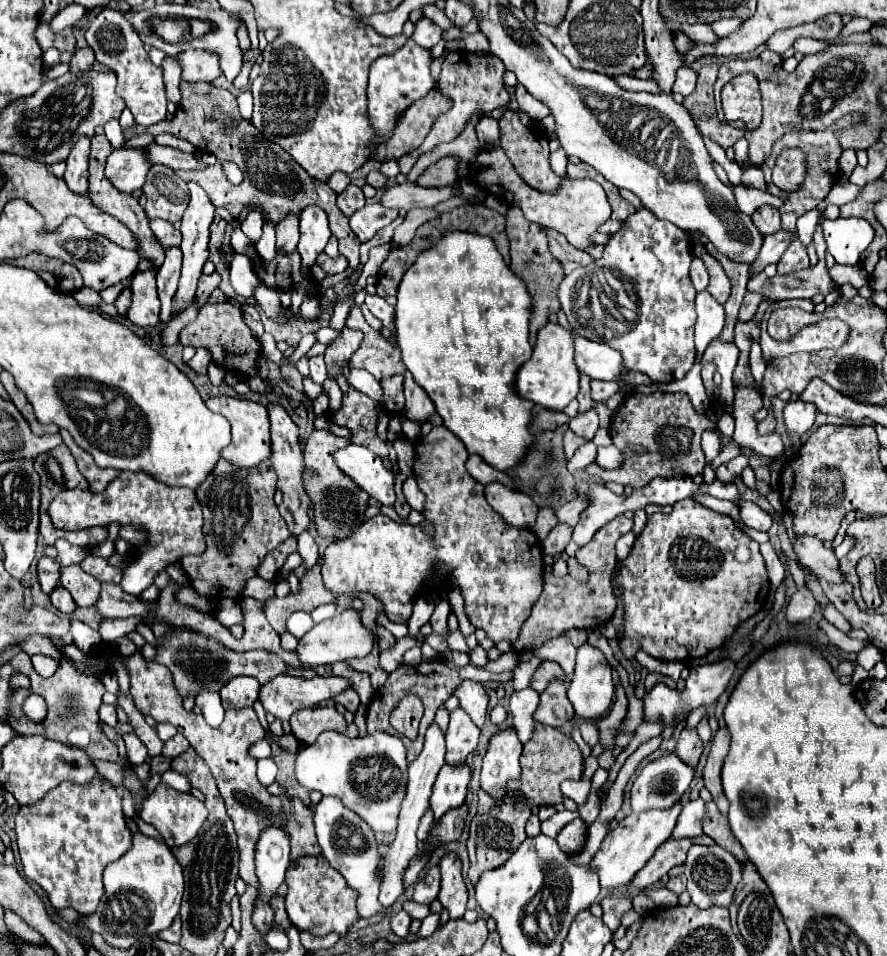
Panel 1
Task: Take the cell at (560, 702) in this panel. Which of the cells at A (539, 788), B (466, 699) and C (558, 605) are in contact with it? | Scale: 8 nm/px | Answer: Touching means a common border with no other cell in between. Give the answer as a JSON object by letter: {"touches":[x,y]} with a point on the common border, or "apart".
{"A":{"touches":[546,724]},"B":"apart","C":"apart"}

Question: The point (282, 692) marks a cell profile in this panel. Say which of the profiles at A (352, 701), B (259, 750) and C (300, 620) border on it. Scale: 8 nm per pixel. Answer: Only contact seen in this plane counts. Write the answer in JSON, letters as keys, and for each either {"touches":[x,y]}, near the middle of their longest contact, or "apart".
{"A":{"touches":[341,693]},"B":"apart","C":"apart"}

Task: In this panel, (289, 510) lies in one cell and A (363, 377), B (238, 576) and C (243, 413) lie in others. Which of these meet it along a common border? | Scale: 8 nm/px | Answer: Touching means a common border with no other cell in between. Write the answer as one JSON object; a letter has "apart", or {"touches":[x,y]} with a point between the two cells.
{"A":"apart","B":{"touches":[284,520]},"C":{"touches":[269,431]}}

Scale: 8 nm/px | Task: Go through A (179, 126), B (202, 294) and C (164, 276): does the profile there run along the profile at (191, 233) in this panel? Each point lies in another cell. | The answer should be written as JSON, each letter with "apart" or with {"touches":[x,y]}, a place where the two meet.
{"A":{"touches":[205,192]},"B":{"touches":[196,287]},"C":{"touches":[178,280]}}

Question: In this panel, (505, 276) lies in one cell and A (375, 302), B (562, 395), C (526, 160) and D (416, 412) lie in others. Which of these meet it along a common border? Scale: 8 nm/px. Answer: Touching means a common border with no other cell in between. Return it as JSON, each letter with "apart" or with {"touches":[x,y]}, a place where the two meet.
{"A":{"touches":[394,317]},"B":{"touches":[515,381]},"C":"apart","D":{"touches":[423,389]}}

